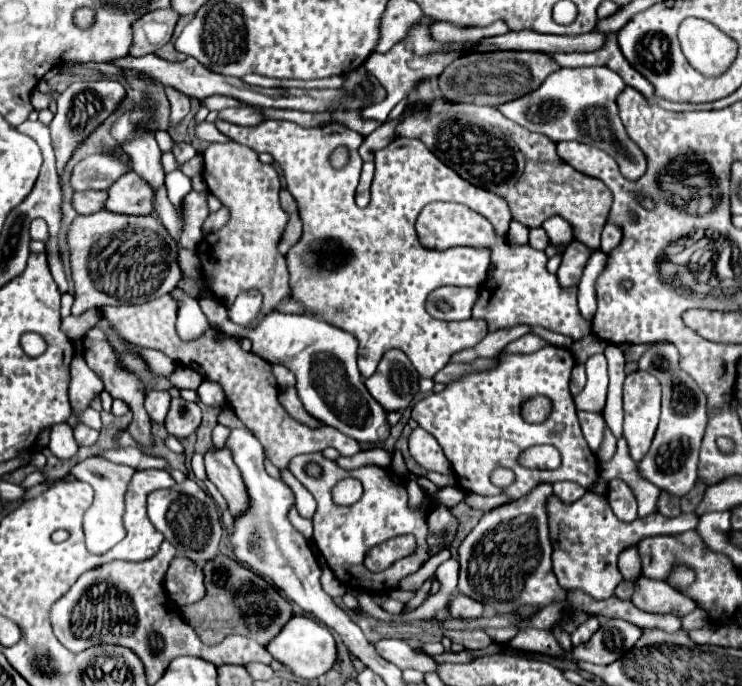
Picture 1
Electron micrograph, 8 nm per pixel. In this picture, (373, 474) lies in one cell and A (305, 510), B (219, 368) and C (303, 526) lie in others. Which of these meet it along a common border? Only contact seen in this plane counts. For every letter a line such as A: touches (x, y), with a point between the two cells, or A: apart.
A: touches (306, 489)
B: touches (300, 454)
C: touches (313, 530)

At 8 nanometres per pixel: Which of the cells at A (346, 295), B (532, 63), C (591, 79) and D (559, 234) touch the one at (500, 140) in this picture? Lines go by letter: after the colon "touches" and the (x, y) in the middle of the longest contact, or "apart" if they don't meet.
A: touches (457, 173)
B: touches (467, 103)
C: touches (525, 127)
D: touches (564, 219)

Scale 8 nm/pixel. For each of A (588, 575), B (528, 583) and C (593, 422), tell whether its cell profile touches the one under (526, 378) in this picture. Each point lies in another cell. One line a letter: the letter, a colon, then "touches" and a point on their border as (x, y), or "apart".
A: touches (595, 492)
B: touches (530, 490)
C: touches (583, 435)

